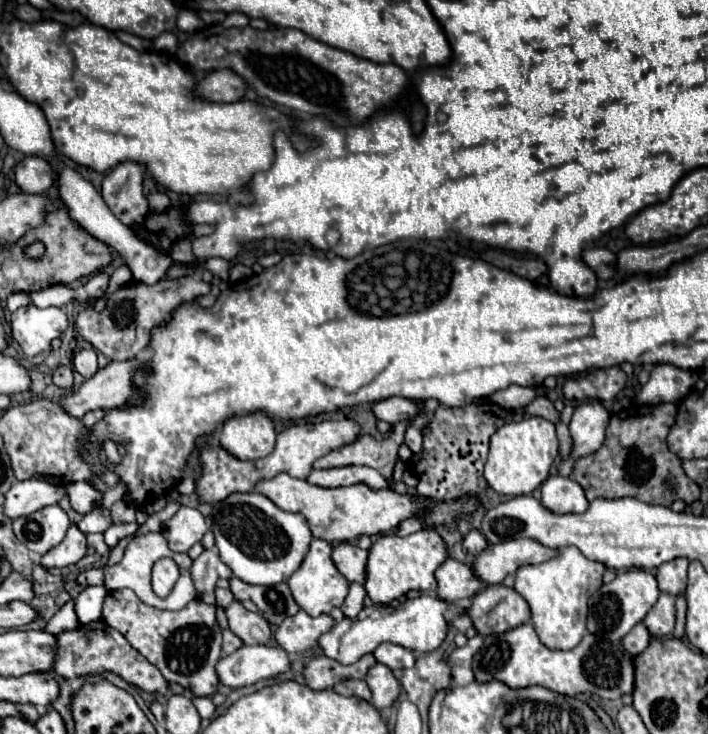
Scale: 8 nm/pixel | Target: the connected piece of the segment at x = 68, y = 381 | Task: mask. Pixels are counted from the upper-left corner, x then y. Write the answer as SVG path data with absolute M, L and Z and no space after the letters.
M58 367L54 371L54 385L58 385L60 389L70 391L72 383L74 383L74 379L72 379L72 369L70 367Z

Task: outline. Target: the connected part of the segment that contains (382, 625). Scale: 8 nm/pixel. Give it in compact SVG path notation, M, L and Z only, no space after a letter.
M422 593L416 599L406 599L396 609L388 607L388 605L364 607L358 613L358 617L354 617L354 619L344 617L342 623L336 623L332 631L322 635L320 647L322 647L322 653L326 657L336 659L338 663L344 663L344 665L358 661L366 653L372 653L384 641L396 643L396 645L402 645L406 649L420 651L420 653L434 651L446 639L448 629L450 629L450 623L446 621L446 615L444 615L446 611L452 611L456 617L466 615L464 607L450 603L450 601L444 601L436 595L428 595L428 593Z

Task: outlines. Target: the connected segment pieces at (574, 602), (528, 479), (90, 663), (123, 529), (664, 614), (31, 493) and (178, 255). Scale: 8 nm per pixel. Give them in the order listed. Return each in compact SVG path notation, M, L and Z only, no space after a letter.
M576 547L560 549L560 555L540 563L540 565L526 565L516 571L516 585L514 589L526 599L532 609L532 627L536 629L540 641L548 649L574 649L584 631L586 631L586 613L588 613L588 599L600 587L604 565L584 557Z
M524 417L522 421L502 425L490 439L490 453L484 467L484 479L488 485L506 497L530 495L540 487L548 475L554 459L558 457L558 437L554 423L542 417Z
M94 621L88 625L80 625L74 631L64 631L58 637L58 659L54 663L54 675L74 679L82 675L98 675L104 671L120 675L126 683L136 685L138 689L156 695L168 691L168 681L162 677L162 673L146 659L142 657L116 629L108 627L104 621Z
M137 522L127 523L123 525L112 525L104 532L105 543L110 547L114 547L119 540L124 537L133 535L138 529Z
M660 593L658 603L648 611L644 625L652 637L668 637L674 631L674 619L676 619L674 597Z
M26 479L16 481L10 491L4 495L4 511L10 519L30 515L42 507L56 505L60 499L64 499L66 487L50 483L46 479Z
M190 241L176 243L176 245L170 249L170 257L172 257L174 261L180 261L180 263L192 263L194 257L192 257L192 251L190 251Z

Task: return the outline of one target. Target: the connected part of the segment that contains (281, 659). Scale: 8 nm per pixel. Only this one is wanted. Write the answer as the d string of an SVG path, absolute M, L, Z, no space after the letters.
M242 645L232 655L218 661L218 679L228 687L252 685L260 679L270 679L290 671L290 657L282 647L270 645Z

